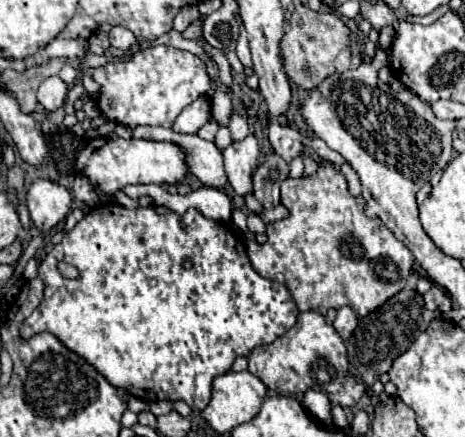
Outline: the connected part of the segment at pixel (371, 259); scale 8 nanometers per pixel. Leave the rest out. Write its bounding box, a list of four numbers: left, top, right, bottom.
[246,160,413,318]

